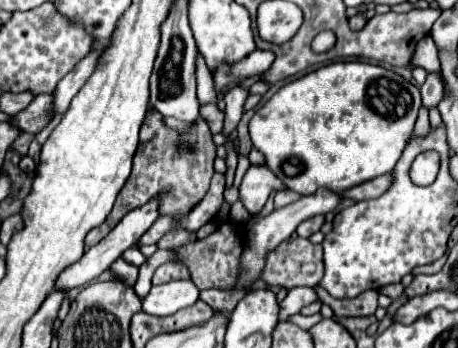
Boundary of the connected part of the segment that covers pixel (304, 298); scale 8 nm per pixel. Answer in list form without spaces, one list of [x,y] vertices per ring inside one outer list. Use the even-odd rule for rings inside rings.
[[[294,287],[288,291],[286,299],[280,303],[280,317],[278,321],[286,321],[290,315],[298,313],[304,305],[318,301],[318,295],[312,287]]]

